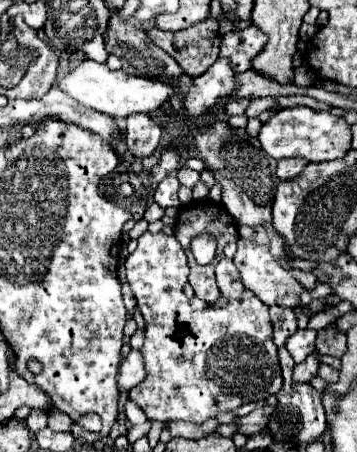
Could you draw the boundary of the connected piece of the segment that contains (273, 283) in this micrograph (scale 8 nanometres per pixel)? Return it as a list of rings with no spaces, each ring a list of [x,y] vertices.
[[[265,224],[255,228],[255,236],[251,240],[239,238],[237,242],[237,254],[233,258],[237,270],[241,272],[241,280],[245,288],[249,288],[263,304],[267,306],[287,306],[287,308],[299,308],[301,306],[301,284],[297,284],[295,276],[291,276],[289,270],[281,266],[281,262],[275,260],[275,256],[269,252],[269,232],[265,230]]]

